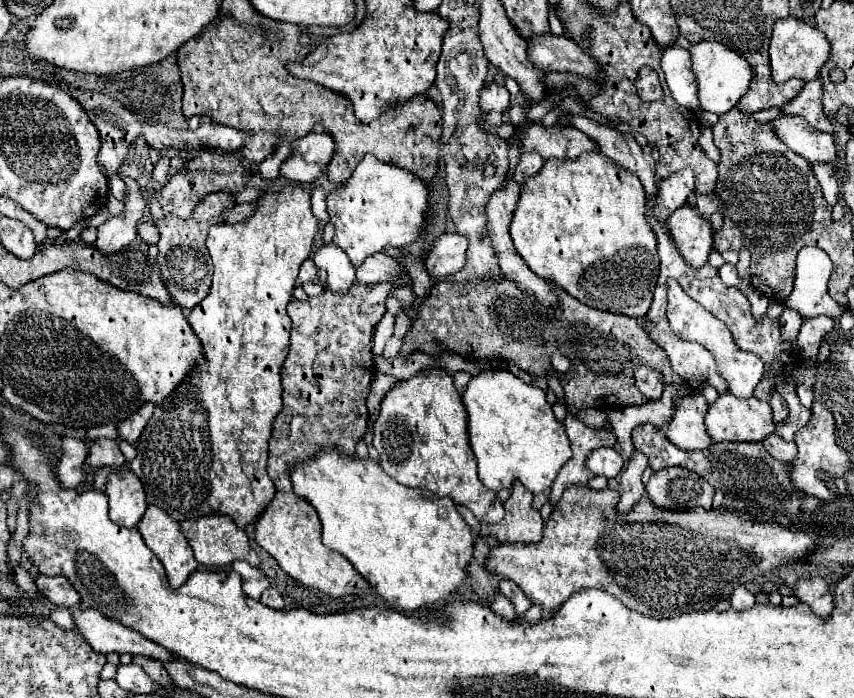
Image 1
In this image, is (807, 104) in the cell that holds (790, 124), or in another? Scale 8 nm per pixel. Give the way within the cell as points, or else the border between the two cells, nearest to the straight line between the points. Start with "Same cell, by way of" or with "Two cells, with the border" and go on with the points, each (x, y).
Two cells, with the border (784, 115), (799, 115), (806, 119), (814, 129), (829, 133), (835, 137)

